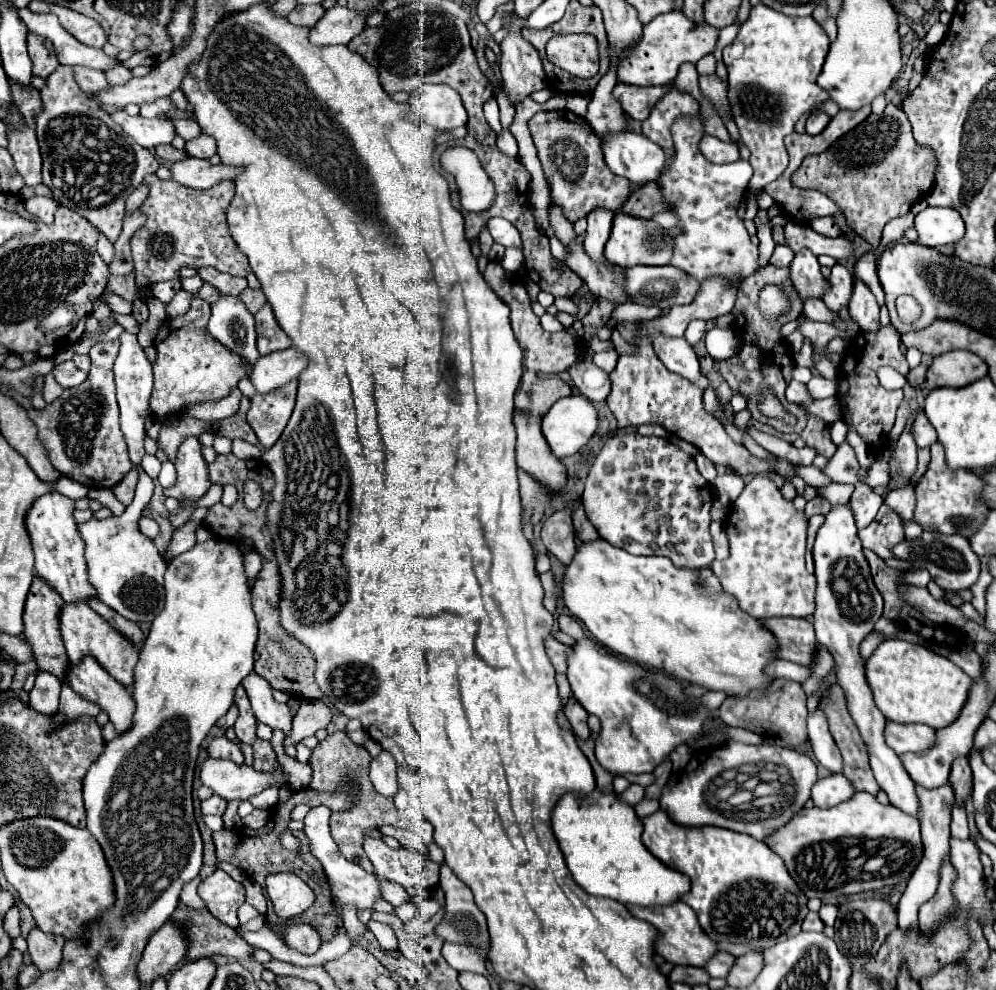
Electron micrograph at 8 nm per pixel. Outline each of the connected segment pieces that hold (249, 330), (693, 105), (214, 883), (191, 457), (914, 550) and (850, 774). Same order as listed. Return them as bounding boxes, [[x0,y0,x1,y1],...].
[[207,293,259,365],[643,85,697,149],[199,869,245,927],[165,437,211,529],[895,533,979,593],[819,685,879,793]]

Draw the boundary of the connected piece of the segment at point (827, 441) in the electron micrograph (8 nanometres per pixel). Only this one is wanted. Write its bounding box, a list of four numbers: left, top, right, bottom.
[799,413,837,459]

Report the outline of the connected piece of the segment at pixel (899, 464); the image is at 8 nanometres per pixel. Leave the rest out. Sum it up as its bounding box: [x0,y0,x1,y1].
[889,429,917,483]

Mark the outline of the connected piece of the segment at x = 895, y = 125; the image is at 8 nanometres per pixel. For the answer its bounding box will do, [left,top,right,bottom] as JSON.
[793,103,937,247]

